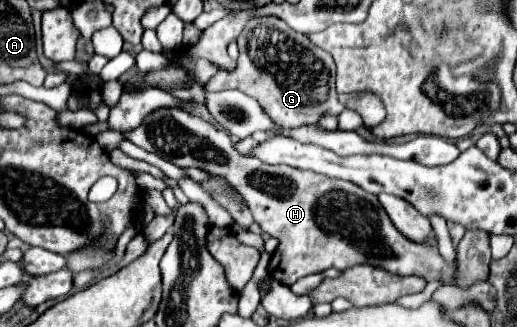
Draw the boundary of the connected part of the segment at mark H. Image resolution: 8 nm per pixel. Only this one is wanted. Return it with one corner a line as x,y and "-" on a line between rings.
183,109
153,111
125,139
177,167
199,167
225,177
243,195
255,223
279,239
275,251
279,255
279,271
275,271
273,255
269,273
285,285
293,285
299,277
321,273
329,267
345,271
353,265
371,265
393,275
417,275
427,283
441,281
443,285
451,285
457,281
457,261
447,263
437,247
423,247
403,237
381,207
377,195
363,191
351,181
329,179
327,175
291,165
269,165
255,157
245,157
237,153
223,129
215,129

